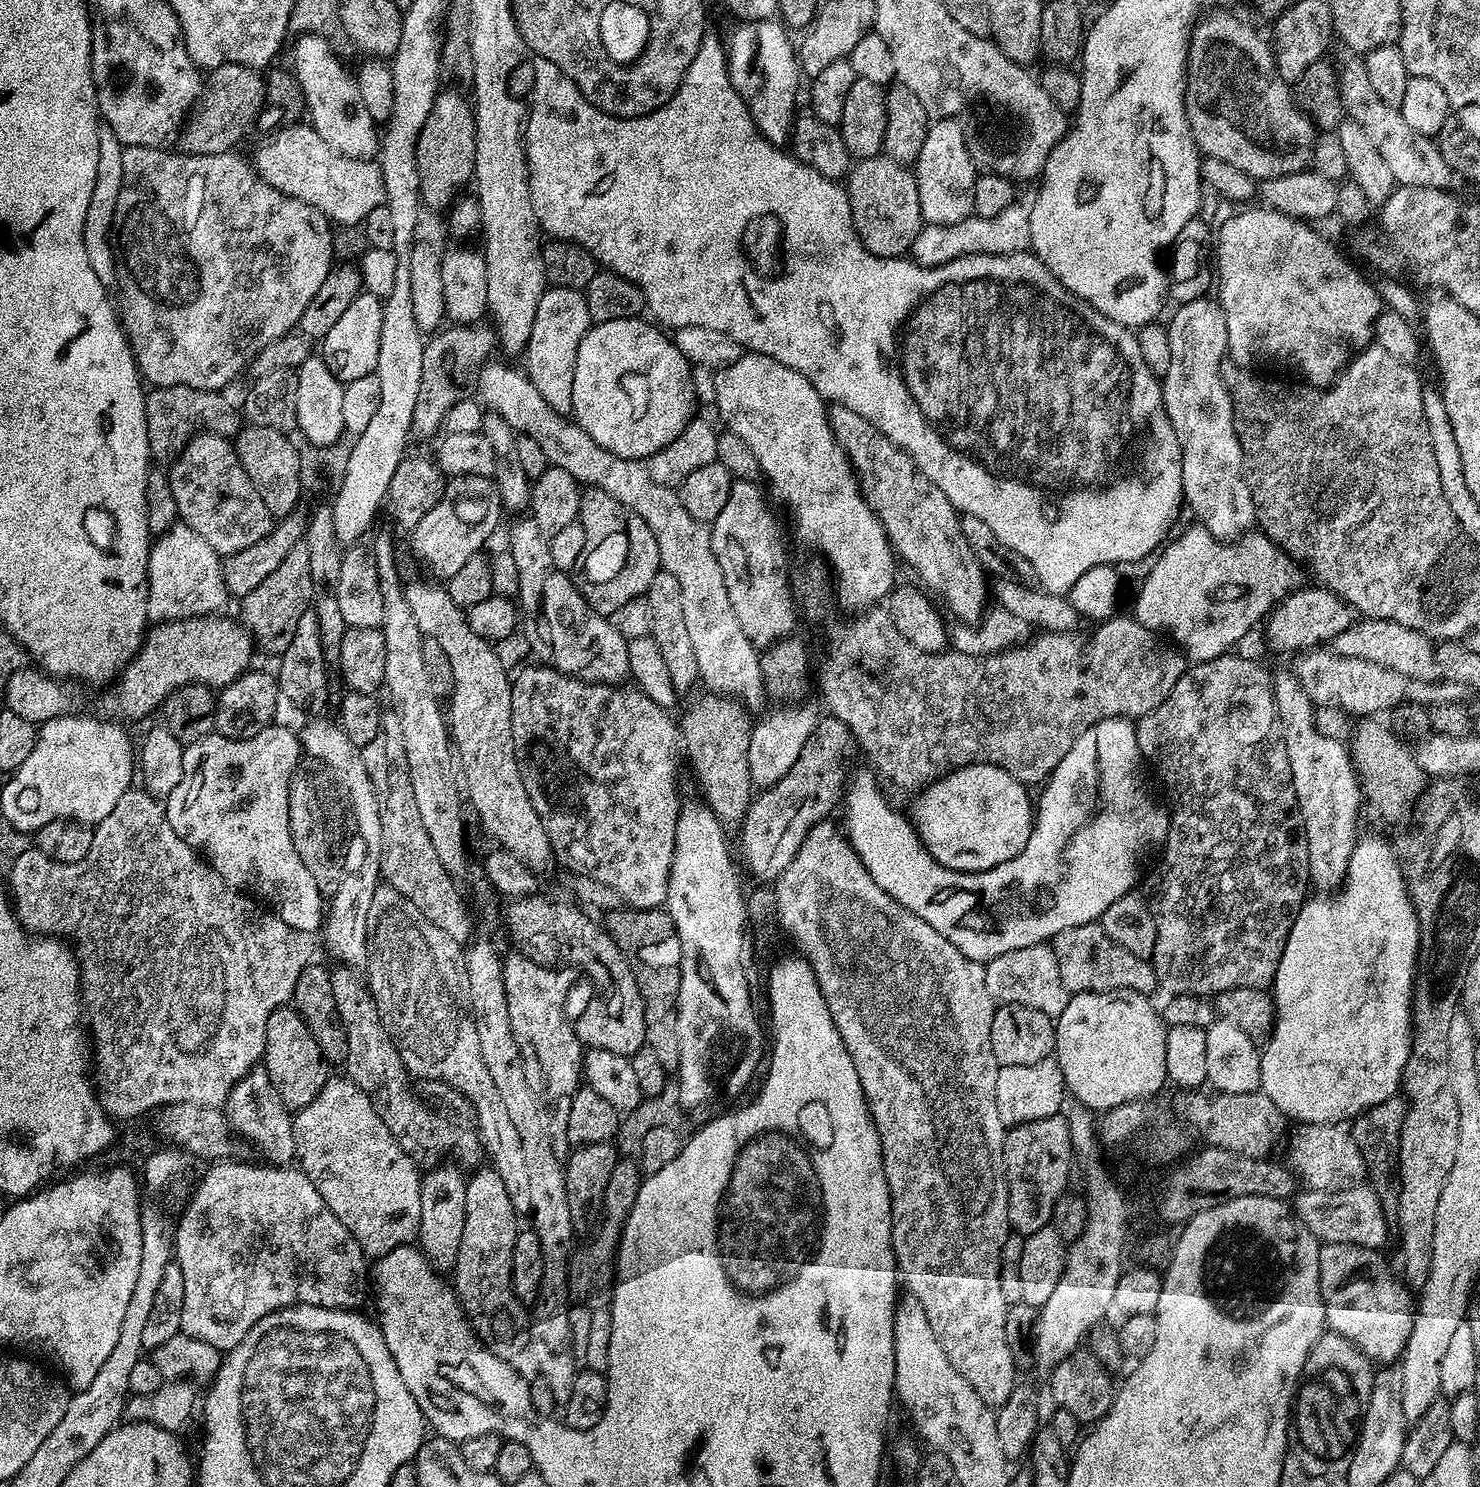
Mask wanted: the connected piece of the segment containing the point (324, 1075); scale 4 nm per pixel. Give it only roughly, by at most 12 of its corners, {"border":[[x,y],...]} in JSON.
{"border":[[292,1006],[266,1022],[262,1067],[289,1110],[314,1102],[330,1065]]}

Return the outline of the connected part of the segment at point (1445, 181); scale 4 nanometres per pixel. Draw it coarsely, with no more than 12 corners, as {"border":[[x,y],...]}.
{"border":[[1363,59],[1339,65],[1347,119],[1358,122],[1406,188],[1451,189],[1433,137],[1378,98]]}

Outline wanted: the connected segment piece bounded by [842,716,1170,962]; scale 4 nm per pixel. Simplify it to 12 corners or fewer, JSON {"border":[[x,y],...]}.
{"border":[[1131,719],[1090,726],[1032,833],[944,868],[860,772],[846,839],[963,956],[1055,940],[1137,887],[1168,838]]}

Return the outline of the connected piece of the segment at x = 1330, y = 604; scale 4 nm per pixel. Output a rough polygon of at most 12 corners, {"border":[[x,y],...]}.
{"border":[[1297,587],[1266,620],[1270,647],[1300,654],[1353,624],[1329,588]]}

